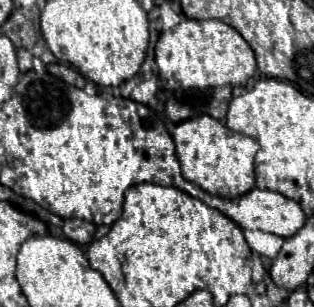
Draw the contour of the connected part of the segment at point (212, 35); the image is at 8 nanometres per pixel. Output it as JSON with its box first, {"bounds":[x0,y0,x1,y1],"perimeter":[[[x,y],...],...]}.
{"bounds":[156,20,256,92],"perimeter":[[[182,20],[174,30],[162,32],[156,44],[160,86],[173,92],[188,89],[242,86],[256,72],[256,56],[242,36],[222,20]]]}

